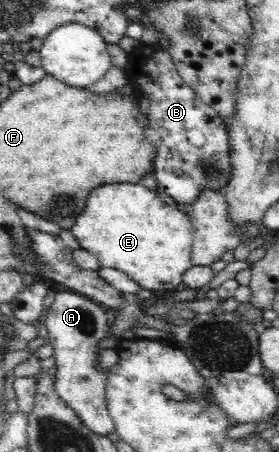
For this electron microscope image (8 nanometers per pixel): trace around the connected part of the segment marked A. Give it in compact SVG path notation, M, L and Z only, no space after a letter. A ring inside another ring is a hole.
M56 291L54 301L45 316L45 325L48 329L50 344L54 349L56 368L58 368L54 386L59 396L73 408L74 412L77 412L82 422L92 432L100 436L114 432L114 421L106 411L104 380L106 380L107 371L98 371L94 363L100 352L97 348L98 342L107 338L109 330L105 308L78 292Z

